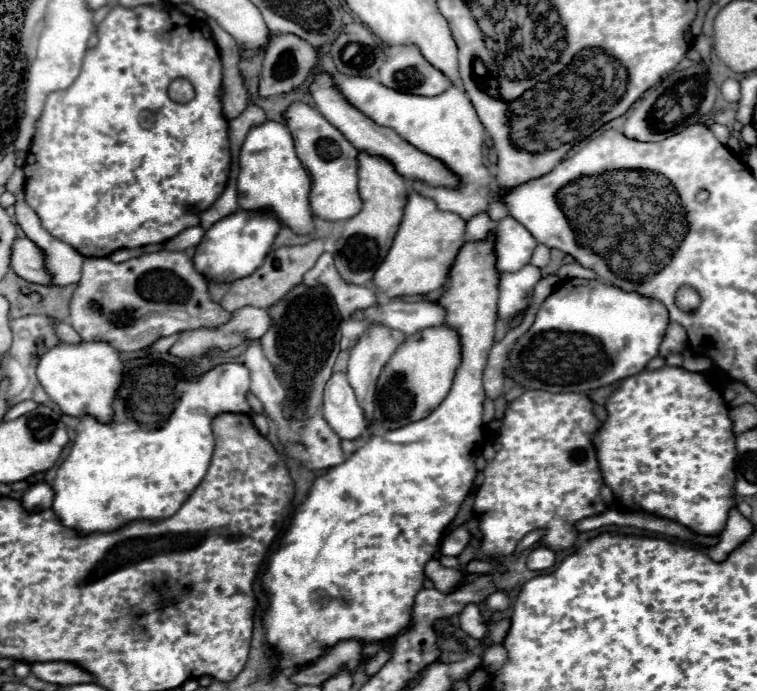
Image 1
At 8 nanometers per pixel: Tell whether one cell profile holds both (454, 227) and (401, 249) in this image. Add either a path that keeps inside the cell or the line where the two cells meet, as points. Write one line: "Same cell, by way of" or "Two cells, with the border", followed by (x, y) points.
Same cell, by way of (423, 235)

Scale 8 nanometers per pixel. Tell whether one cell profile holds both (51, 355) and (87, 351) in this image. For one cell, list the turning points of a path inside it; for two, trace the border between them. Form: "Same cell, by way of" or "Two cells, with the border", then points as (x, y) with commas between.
Same cell, by way of (69, 354)

